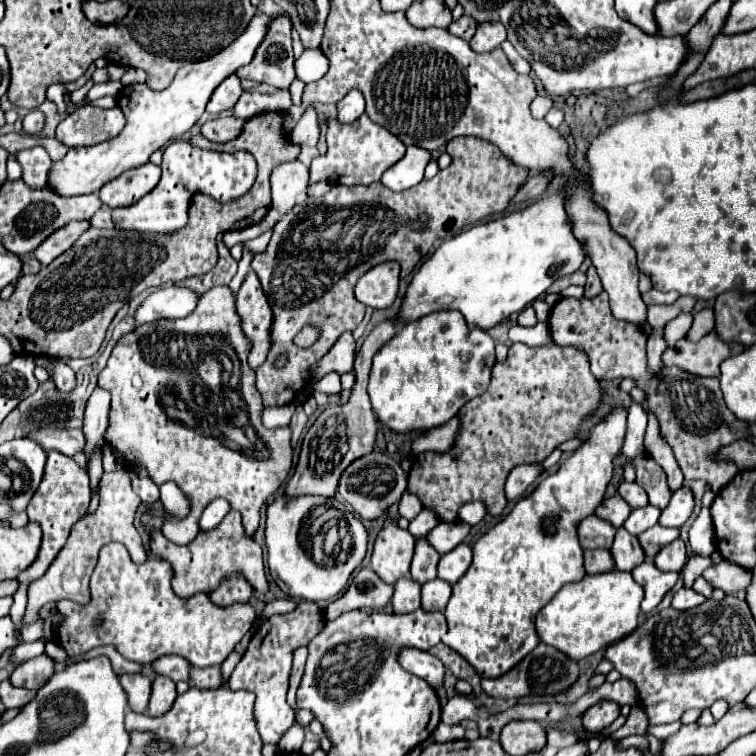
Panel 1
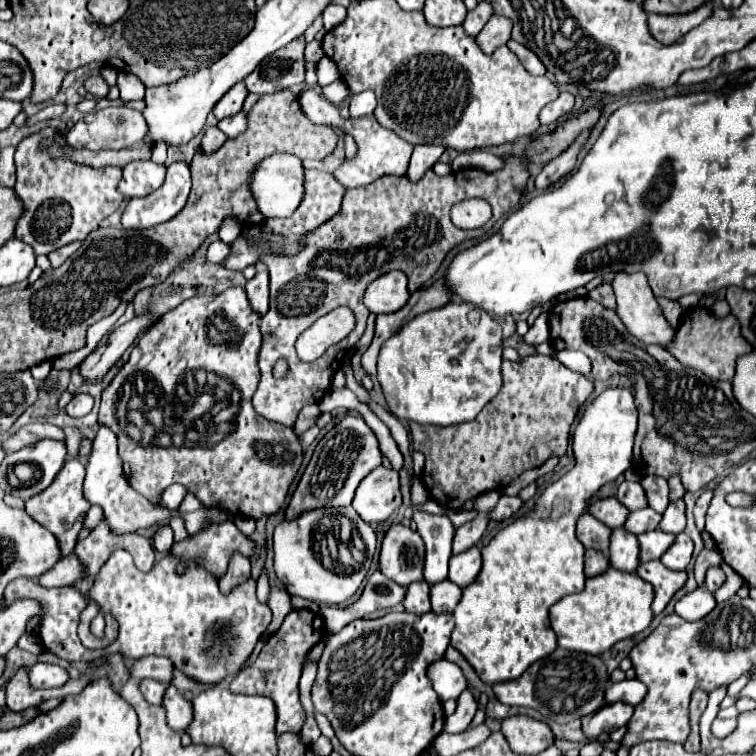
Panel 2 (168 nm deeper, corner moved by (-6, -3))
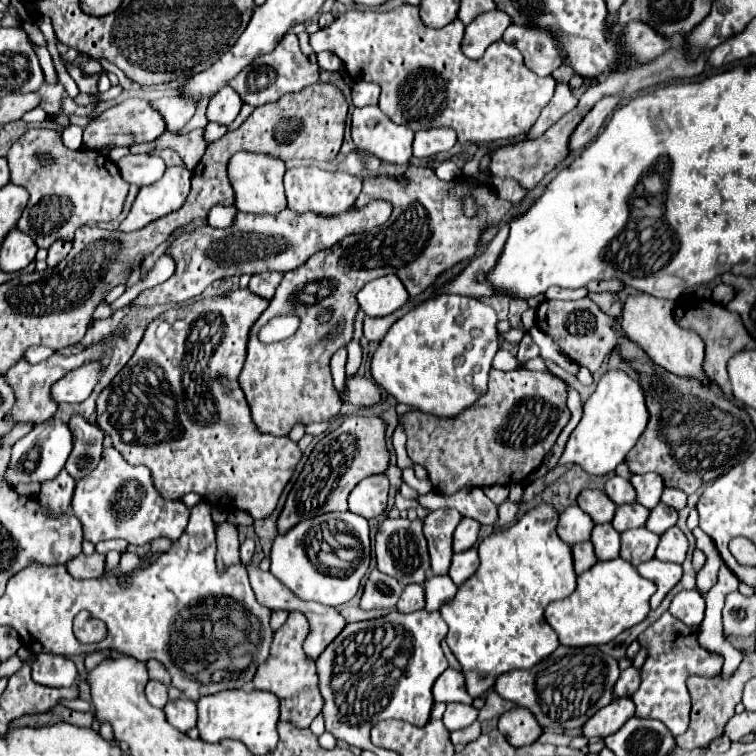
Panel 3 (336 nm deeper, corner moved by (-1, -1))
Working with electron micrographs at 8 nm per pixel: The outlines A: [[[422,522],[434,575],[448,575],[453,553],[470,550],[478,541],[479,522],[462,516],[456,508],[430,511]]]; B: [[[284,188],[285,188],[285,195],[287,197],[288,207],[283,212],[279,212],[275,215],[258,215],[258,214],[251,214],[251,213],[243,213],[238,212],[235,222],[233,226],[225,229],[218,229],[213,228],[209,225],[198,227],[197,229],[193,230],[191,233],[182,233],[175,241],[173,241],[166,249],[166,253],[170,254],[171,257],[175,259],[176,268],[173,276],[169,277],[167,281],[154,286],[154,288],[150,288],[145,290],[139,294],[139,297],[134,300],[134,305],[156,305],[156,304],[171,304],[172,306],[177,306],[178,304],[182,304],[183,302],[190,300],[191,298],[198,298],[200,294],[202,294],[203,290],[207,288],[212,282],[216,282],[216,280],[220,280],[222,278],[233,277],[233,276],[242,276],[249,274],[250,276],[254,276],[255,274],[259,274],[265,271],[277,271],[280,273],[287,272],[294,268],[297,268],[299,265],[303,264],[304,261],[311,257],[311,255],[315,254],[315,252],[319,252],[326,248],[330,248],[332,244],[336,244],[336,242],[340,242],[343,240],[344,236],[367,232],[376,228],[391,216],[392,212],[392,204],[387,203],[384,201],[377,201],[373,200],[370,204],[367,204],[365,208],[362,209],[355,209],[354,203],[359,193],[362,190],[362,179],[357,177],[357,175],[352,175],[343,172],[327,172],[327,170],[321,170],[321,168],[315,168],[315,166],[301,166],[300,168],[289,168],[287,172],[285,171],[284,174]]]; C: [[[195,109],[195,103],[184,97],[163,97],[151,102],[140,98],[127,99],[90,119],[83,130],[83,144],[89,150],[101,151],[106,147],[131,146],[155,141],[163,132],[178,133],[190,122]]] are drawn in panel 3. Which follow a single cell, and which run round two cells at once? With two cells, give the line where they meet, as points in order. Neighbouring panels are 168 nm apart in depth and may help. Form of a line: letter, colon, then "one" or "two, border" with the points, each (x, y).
A: two, border (462, 516), (452, 533), (451, 546), (454, 552)
B: two, border (287, 207), (296, 212), (310, 211), (317, 215), (338, 214), (353, 207)
C: two, border (149, 102), (150, 107), (161, 116), (166, 130)

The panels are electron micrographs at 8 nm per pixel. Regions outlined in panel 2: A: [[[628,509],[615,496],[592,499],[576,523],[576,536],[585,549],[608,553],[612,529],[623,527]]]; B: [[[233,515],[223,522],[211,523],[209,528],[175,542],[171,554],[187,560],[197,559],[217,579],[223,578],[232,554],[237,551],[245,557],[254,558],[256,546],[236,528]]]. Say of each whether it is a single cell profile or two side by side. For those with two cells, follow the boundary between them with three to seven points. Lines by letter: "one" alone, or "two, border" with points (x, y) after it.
A: two, border (587, 510), (593, 517), (599, 519), (611, 529)
B: one

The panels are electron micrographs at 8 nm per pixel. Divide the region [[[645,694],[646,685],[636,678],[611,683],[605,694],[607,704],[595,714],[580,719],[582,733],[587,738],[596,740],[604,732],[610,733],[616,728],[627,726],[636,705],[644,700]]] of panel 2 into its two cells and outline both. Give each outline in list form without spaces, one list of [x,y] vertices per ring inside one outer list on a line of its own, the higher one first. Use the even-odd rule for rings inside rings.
[[[636,678],[625,679],[621,682],[611,683],[606,690],[605,702],[608,704],[626,702],[626,704],[636,707],[644,700],[645,694],[647,694],[647,689],[644,683]]]
[[[626,702],[605,704],[595,714],[588,714],[581,721],[581,730],[587,738],[596,740],[604,732],[612,732],[621,726],[627,726],[634,715],[635,707]]]

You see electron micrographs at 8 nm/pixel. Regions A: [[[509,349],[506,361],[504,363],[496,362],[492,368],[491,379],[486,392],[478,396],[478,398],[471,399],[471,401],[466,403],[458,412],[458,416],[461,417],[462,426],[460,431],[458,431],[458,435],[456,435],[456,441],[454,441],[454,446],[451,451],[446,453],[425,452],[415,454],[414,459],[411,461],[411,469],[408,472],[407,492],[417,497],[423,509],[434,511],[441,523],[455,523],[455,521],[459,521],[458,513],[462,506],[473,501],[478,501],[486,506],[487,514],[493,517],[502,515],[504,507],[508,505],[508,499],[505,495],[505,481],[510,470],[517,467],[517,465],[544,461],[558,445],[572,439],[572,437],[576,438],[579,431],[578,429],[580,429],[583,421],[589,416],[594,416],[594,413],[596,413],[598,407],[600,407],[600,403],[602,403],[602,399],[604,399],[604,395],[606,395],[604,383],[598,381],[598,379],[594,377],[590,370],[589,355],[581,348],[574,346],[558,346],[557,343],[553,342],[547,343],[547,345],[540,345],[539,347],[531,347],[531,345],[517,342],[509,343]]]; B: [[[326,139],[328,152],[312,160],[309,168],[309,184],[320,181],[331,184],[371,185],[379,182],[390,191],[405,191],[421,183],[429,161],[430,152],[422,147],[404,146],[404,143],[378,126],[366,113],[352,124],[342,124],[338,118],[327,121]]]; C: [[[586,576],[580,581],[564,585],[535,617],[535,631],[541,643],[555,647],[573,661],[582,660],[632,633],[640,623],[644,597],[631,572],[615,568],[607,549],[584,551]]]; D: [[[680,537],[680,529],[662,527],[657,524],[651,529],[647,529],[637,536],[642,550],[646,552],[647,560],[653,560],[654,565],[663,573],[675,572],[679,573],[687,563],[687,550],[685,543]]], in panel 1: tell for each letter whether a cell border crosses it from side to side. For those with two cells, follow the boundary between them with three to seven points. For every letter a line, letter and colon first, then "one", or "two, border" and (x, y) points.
A: one
B: two, border (407, 146), (404, 154), (380, 176), (379, 181)
C: two, border (614, 568), (605, 572), (586, 574)
D: two, border (679, 538), (666, 544), (653, 559)

